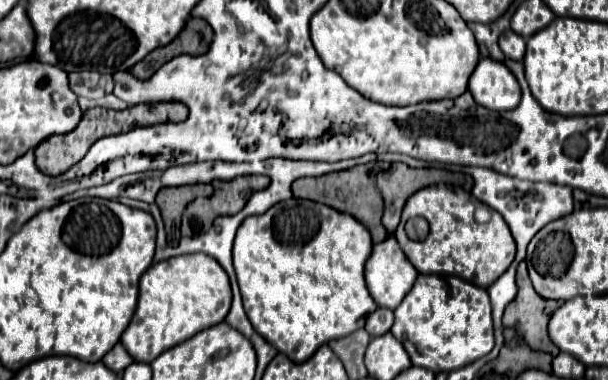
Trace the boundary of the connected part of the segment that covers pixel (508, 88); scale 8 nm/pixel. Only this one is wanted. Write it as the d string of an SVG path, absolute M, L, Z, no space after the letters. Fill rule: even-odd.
M481 59L469 79L473 99L491 111L511 111L521 101L521 89L513 73L493 59Z

